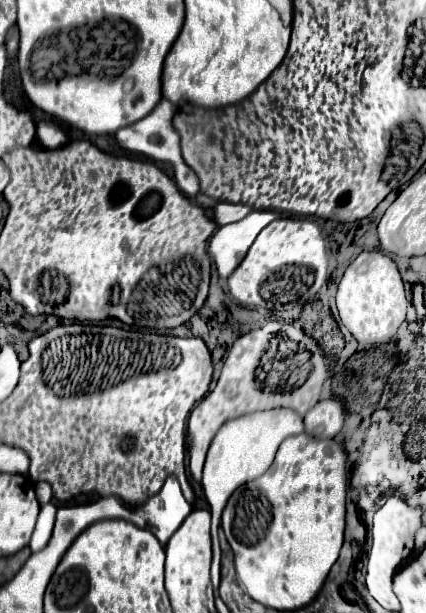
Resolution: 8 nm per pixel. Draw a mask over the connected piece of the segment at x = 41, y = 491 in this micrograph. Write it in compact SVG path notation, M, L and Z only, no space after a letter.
M37 482L35 492L37 492L37 500L39 500L41 506L45 506L53 500L53 488L47 482Z

